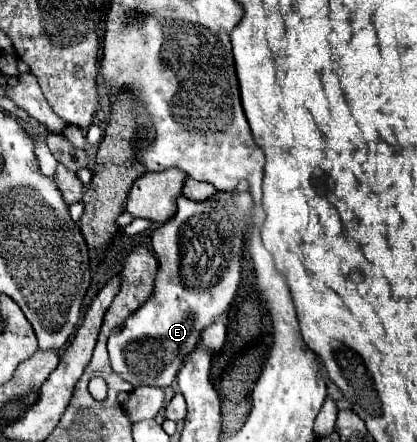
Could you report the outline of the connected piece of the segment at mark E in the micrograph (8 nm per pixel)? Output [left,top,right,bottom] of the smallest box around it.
[108,192,254,386]

